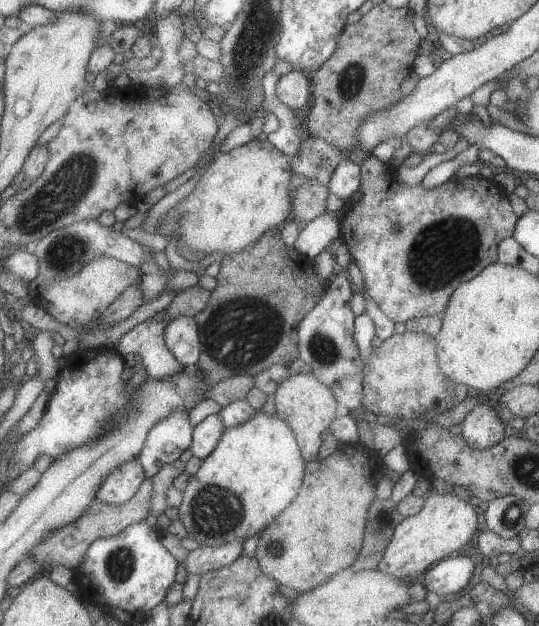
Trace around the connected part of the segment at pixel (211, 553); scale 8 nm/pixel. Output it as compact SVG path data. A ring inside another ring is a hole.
M235 539L229 543L217 545L217 547L200 546L185 555L182 562L183 567L185 567L187 574L199 575L225 567L225 565L233 563L242 554L242 544L241 541Z

